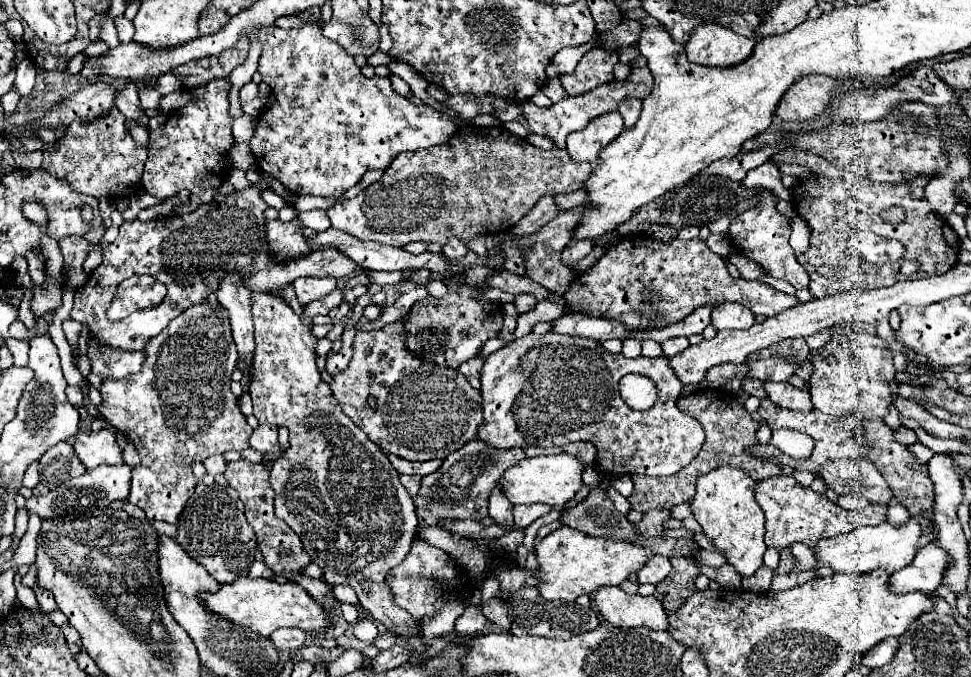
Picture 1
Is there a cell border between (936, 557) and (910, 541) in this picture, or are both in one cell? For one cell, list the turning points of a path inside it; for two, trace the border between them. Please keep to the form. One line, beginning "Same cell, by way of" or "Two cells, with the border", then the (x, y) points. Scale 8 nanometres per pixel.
Two cells, with the border (890, 574), (896, 573), (910, 565), (921, 547), (925, 547), (931, 541), (936, 541)

